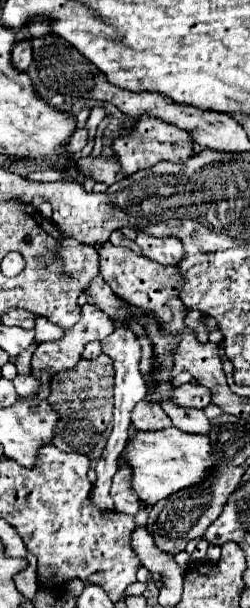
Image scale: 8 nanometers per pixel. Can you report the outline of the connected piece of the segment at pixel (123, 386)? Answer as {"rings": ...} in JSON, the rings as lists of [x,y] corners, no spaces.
{"rings":[[[117,327],[111,335],[107,335],[103,341],[103,353],[109,355],[113,359],[113,365],[115,365],[115,395],[113,395],[113,401],[115,401],[115,409],[113,409],[113,431],[107,439],[107,445],[103,449],[103,455],[101,459],[97,461],[97,481],[91,489],[91,503],[99,509],[99,511],[109,511],[113,509],[113,501],[109,497],[109,487],[111,487],[111,477],[115,475],[117,471],[117,455],[121,453],[121,447],[125,447],[125,439],[129,437],[129,411],[133,409],[133,405],[143,399],[147,395],[147,387],[145,387],[145,381],[139,373],[139,359],[141,359],[141,347],[137,343],[137,337],[133,335],[133,331],[129,331],[127,327]]]}

